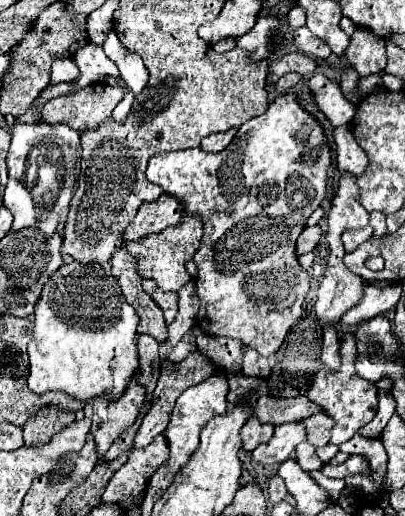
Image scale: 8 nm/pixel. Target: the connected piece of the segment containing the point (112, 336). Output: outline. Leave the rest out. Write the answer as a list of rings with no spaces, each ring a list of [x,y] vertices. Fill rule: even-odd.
[[[71,262],[61,266],[43,286],[35,306],[35,336],[29,342],[29,390],[65,392],[73,400],[91,402],[99,396],[121,398],[139,368],[135,310],[125,302],[109,266]]]

